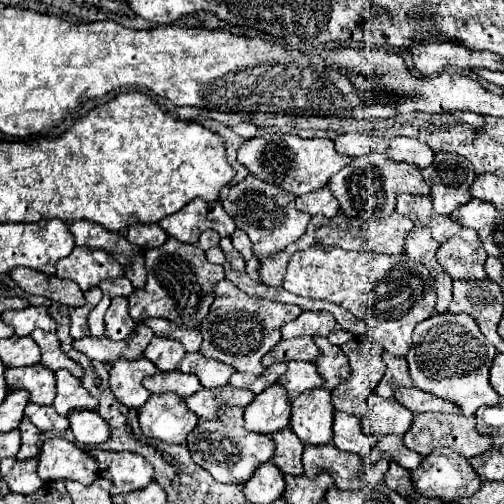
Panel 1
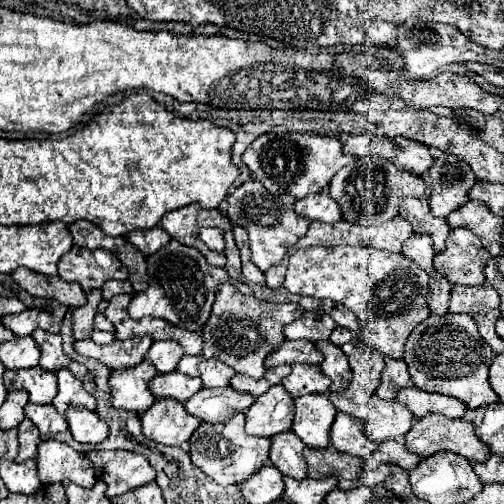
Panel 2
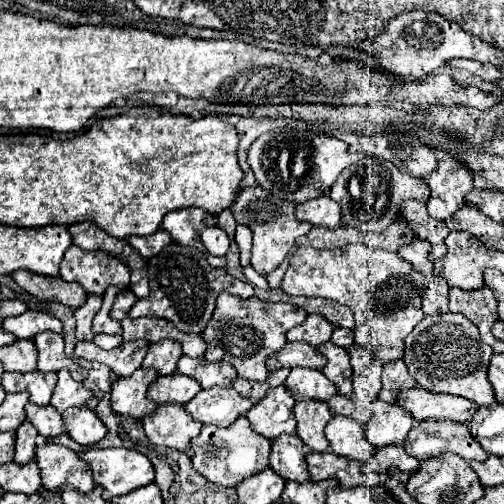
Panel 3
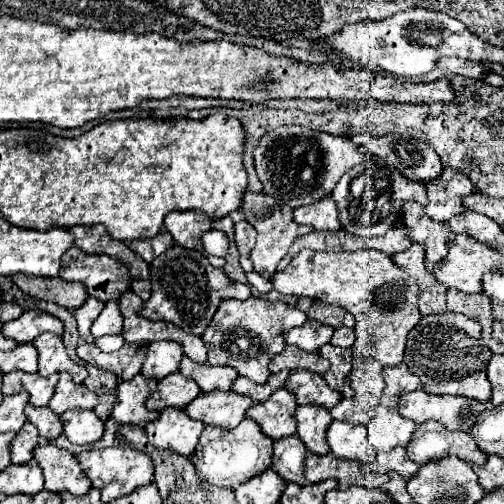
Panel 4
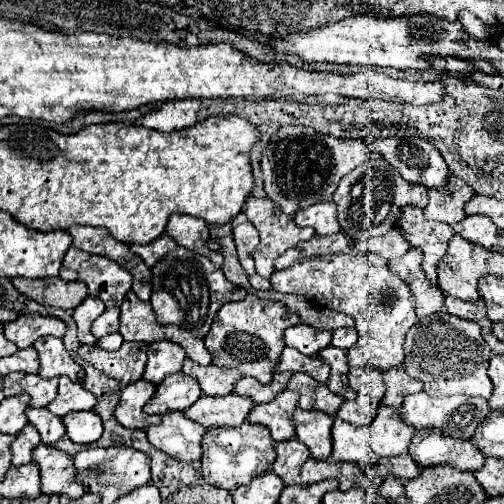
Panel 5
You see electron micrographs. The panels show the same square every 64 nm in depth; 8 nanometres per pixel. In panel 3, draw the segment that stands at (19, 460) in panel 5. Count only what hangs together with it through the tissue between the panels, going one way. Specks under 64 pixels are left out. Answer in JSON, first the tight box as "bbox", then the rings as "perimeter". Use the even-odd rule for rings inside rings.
{"bbox":[14,420,38,464],"perimeter":[[[24,420],[22,426],[16,430],[16,456],[14,456],[16,464],[28,464],[34,460],[36,436],[38,430],[28,420]]]}

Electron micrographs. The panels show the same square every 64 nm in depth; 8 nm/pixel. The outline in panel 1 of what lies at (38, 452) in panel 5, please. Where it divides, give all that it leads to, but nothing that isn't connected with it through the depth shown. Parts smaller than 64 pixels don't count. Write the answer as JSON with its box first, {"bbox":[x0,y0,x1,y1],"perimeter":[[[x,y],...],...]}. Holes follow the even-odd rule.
{"bbox":[38,438,98,484],"perimeter":[[[50,438],[40,448],[38,476],[44,482],[76,480],[80,484],[92,484],[98,478],[96,460],[74,442],[64,438]]]}

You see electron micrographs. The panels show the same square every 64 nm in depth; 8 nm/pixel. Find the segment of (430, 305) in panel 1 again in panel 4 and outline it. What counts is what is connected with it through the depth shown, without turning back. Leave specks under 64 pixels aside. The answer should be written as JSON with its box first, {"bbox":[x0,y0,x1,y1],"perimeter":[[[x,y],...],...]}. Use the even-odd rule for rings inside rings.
{"bbox":[272,248,422,366],"perimeter":[[[362,248],[356,252],[312,252],[312,250],[300,250],[288,268],[284,272],[276,272],[272,276],[274,290],[280,294],[294,294],[294,296],[306,296],[316,298],[334,306],[346,308],[356,318],[356,344],[352,346],[352,352],[356,356],[370,356],[376,358],[382,366],[396,366],[402,362],[406,336],[414,328],[414,324],[422,318],[418,310],[418,284],[404,272],[396,262],[380,252]]]}

